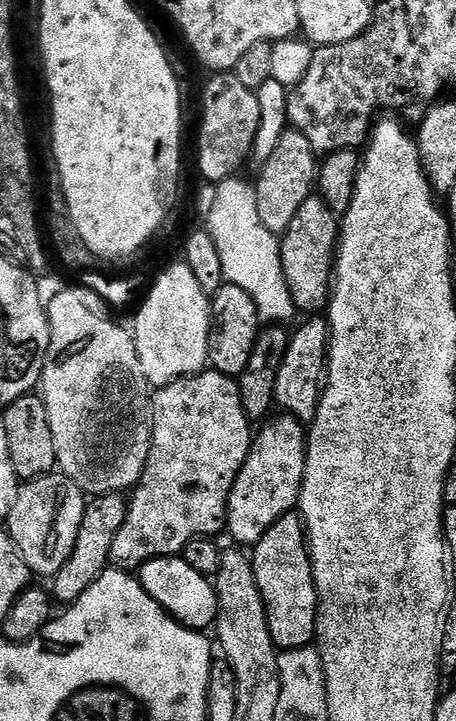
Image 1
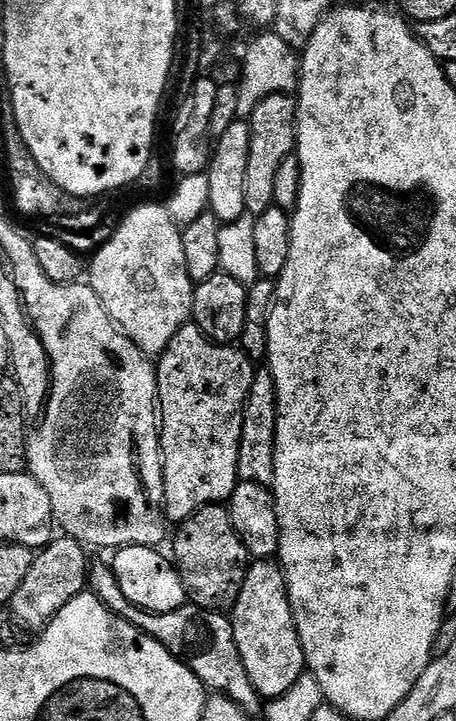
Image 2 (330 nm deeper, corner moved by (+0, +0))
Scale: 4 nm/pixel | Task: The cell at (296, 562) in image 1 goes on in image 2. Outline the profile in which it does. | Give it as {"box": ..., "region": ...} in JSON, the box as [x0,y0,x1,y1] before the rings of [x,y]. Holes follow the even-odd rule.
{"box":[230,558,306,698],"region":[[[260,558],[249,567],[242,594],[238,594],[238,602],[232,607],[230,619],[234,626],[234,642],[238,642],[238,654],[242,654],[246,674],[250,674],[250,682],[254,682],[261,697],[271,698],[286,694],[286,690],[290,690],[290,686],[294,686],[294,682],[298,682],[298,678],[305,675],[306,665],[288,597],[288,583],[283,568],[275,559]]]}

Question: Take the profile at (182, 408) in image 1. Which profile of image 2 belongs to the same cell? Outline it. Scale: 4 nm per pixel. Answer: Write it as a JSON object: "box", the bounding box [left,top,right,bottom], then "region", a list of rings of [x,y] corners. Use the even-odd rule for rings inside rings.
{"box":[156,322,256,524],"region":[[[189,322],[180,328],[170,346],[159,357],[156,369],[161,456],[164,457],[165,516],[171,523],[181,524],[206,505],[230,500],[240,482],[237,466],[242,418],[256,366],[242,348],[215,343],[194,322]]]}

